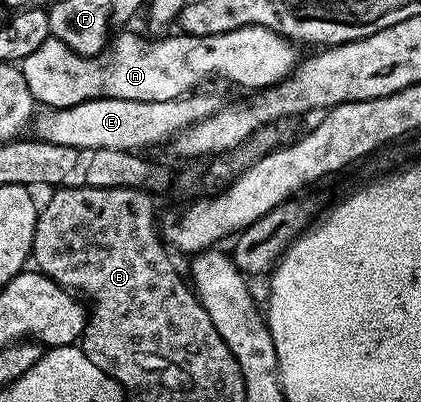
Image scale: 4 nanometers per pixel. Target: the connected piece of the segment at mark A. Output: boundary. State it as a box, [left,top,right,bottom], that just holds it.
[20,25,300,109]

